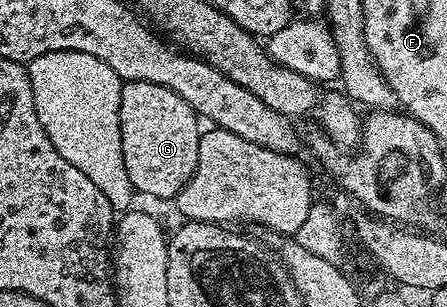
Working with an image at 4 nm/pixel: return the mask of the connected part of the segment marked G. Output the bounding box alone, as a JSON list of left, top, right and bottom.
[119,81,201,201]

